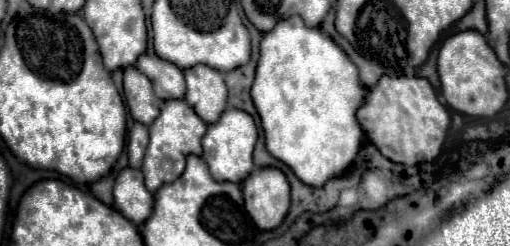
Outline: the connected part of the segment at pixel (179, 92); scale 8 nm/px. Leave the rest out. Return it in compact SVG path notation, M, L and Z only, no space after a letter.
M141 54L135 68L151 78L151 84L155 88L155 94L161 100L171 100L171 98L183 98L185 96L185 80L183 80L183 70L175 66L173 62L167 62L159 56L147 56Z

